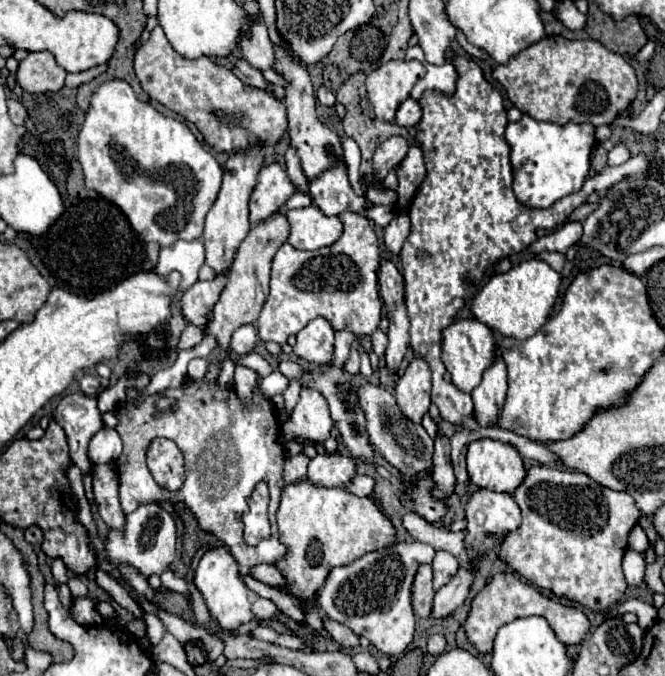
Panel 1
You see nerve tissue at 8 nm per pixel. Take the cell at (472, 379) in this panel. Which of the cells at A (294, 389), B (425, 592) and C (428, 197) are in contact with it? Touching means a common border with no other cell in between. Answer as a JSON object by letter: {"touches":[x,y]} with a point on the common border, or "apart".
{"A":"apart","B":"apart","C":{"touches":[442,346]}}

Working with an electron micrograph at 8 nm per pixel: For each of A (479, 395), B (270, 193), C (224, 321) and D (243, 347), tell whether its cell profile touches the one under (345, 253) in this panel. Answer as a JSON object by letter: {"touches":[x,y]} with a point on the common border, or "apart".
{"A":"apart","B":"apart","C":{"touches":[269,282]},"D":{"touches":[256,330]}}

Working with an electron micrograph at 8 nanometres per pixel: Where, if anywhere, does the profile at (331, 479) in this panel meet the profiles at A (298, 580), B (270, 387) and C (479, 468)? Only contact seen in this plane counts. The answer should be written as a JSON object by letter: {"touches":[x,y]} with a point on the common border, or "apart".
{"A":{"touches":[322,485]},"B":"apart","C":"apart"}

